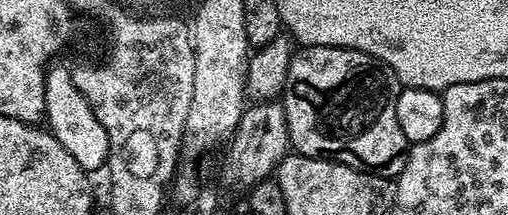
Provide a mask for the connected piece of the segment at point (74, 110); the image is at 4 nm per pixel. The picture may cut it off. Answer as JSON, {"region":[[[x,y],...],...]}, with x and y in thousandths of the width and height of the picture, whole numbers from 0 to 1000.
{"region":[[[102,293],[89,340],[93,433],[89,577],[112,642],[112,660],[120,660],[120,679],[128,679],[136,716],[144,716],[144,753],[152,753],[152,772],[159,772],[165,805],[181,809],[179,800],[191,795],[193,781],[201,786],[209,767],[215,716],[215,623],[207,623],[207,586],[191,567],[191,530],[175,512],[175,474],[167,474],[159,419],[144,400],[140,316],[114,293]]]}

